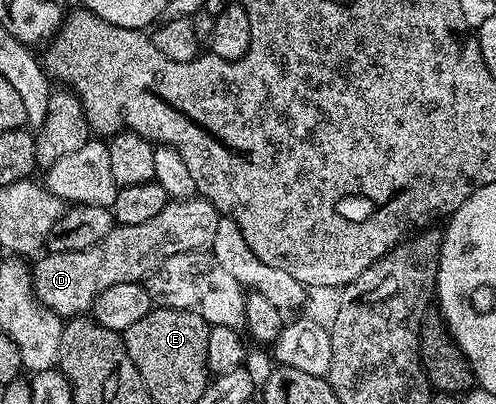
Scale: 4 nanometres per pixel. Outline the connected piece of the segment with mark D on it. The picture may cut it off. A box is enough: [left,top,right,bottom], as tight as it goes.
[32,197,219,317]

